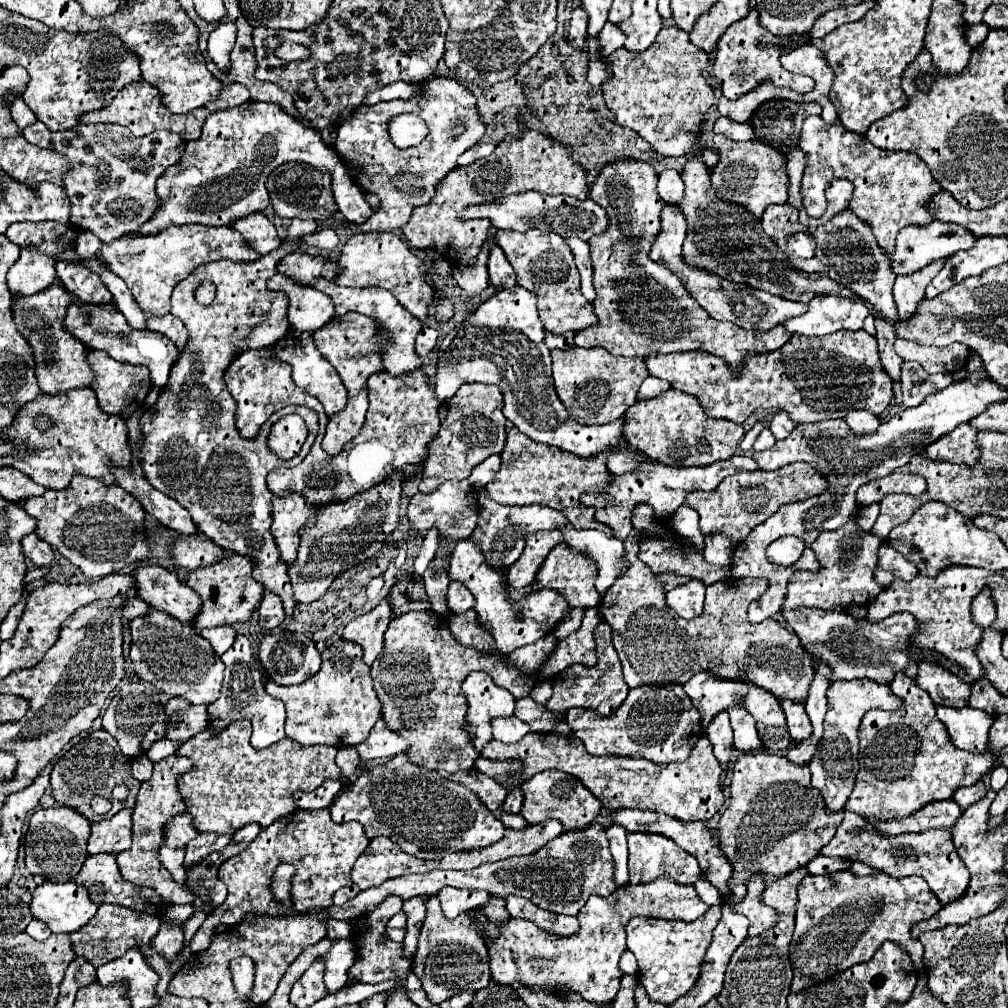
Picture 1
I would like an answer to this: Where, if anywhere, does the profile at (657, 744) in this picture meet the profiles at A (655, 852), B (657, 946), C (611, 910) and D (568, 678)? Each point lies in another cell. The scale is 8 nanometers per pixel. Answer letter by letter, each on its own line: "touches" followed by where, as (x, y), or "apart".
A: apart
B: apart
C: apart
D: touches (596, 712)

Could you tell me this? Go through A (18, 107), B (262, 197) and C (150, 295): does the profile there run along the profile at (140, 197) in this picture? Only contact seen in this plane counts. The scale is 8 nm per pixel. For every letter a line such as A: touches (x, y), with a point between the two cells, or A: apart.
A: touches (29, 124)
B: touches (155, 188)
C: touches (120, 236)

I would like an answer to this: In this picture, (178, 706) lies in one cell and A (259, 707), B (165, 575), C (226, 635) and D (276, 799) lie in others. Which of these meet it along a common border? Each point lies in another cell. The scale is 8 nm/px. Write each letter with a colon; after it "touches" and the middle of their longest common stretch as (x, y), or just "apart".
A: touches (207, 714)
B: apart
C: apart
D: touches (195, 734)

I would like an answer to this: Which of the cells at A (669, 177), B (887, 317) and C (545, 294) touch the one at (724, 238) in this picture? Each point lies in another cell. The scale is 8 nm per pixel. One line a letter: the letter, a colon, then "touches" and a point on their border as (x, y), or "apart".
A: touches (683, 186)
B: touches (840, 284)
C: apart

